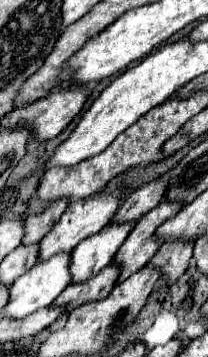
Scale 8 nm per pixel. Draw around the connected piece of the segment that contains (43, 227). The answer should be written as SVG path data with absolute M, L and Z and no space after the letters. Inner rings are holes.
M62 197L62 199L52 201L42 213L26 217L26 235L24 235L22 243L24 245L40 243L40 239L56 225L56 221L66 211L66 207L68 207L68 197Z

